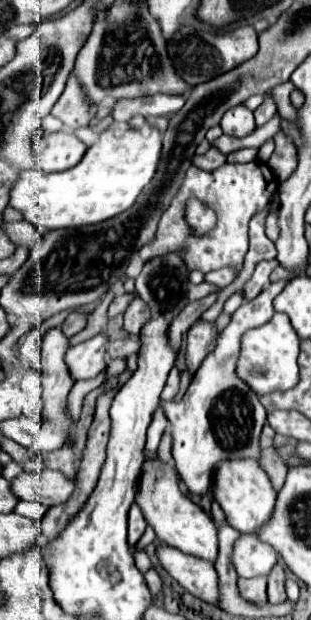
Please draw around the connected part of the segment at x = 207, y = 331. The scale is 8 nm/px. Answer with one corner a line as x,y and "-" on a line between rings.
198,320
188,330
188,336
186,336
186,366
188,366
190,376
198,370
198,366
202,364
206,354
210,354
214,350
216,338
218,338
218,330
210,322

